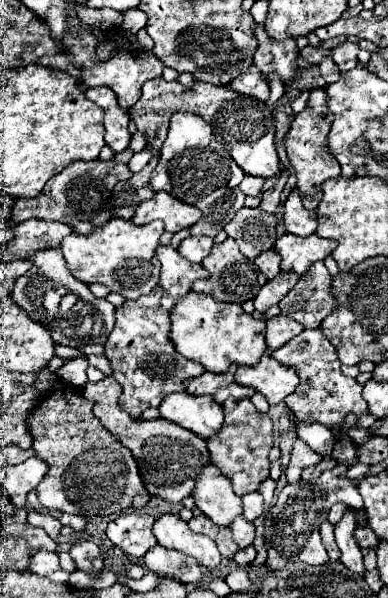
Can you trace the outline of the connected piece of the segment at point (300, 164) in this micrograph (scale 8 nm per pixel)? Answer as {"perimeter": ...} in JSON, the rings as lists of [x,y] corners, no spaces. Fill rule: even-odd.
{"perimeter":[[[313,88],[311,96],[307,100],[307,108],[293,118],[291,130],[285,136],[287,156],[289,156],[289,162],[297,176],[297,190],[301,194],[303,206],[309,210],[315,210],[323,198],[321,184],[329,178],[341,176],[341,166],[339,166],[337,158],[333,158],[333,154],[329,152],[329,146],[327,146],[327,134],[329,134],[331,122],[333,122],[333,112],[327,106],[325,88]]]}

